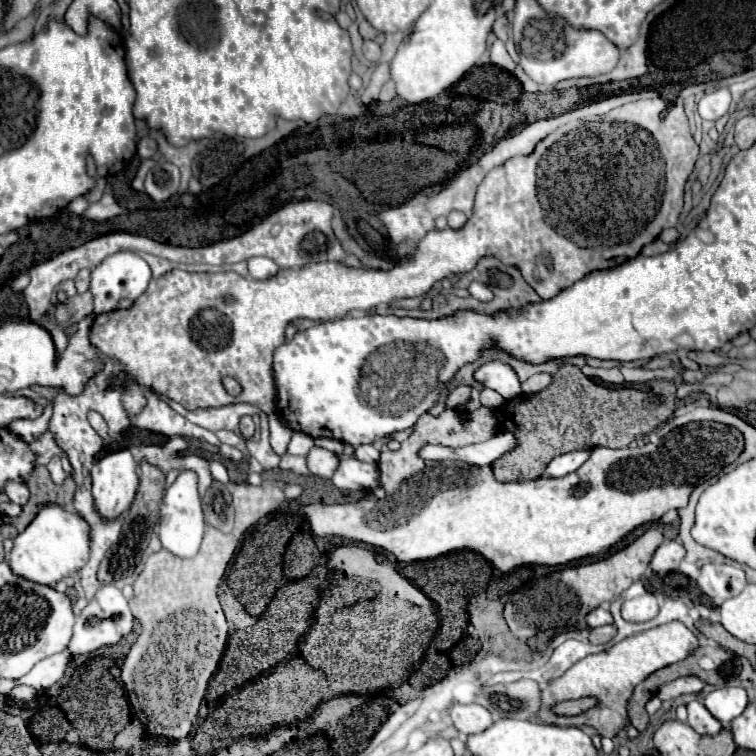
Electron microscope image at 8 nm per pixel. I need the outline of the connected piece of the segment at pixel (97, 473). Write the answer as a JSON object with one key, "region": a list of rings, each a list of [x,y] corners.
{"region":[[[127,448],[99,458],[91,470],[91,478],[99,514],[105,518],[117,518],[131,506],[139,486],[139,472],[137,462]]]}

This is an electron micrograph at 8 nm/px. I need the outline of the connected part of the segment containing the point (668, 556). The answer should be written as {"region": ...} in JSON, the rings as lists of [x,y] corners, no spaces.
{"region":[[[665,540],[657,552],[653,554],[651,560],[651,568],[657,574],[669,574],[669,572],[677,572],[679,562],[685,558],[685,548],[679,540]]]}

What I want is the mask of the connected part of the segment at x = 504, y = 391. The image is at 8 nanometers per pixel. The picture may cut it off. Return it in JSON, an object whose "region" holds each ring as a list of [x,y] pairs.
{"region":[[[499,360],[481,364],[475,370],[475,380],[479,380],[487,388],[499,392],[505,400],[511,400],[521,394],[521,386],[519,386],[519,378],[517,378],[515,370],[509,364],[499,362]]]}

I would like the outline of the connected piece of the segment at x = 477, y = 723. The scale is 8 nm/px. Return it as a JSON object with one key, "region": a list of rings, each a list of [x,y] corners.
{"region":[[[457,704],[451,708],[451,718],[455,728],[467,736],[483,732],[493,724],[491,712],[479,704],[467,704],[467,706]]]}

